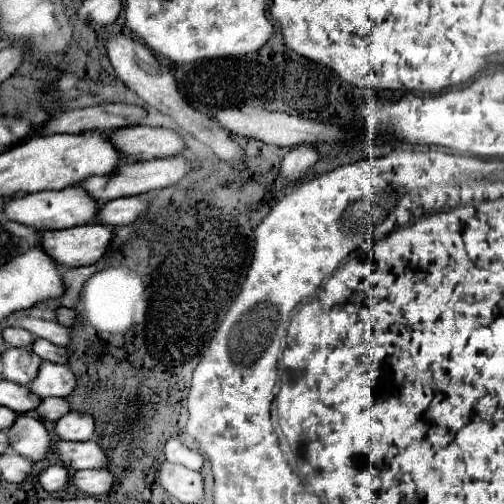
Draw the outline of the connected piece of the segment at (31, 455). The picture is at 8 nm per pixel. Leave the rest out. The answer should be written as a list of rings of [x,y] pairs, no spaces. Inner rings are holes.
[[[18,415],[16,423],[6,431],[10,447],[30,459],[30,461],[40,461],[46,459],[48,449],[50,449],[50,435],[42,421],[30,417],[30,415]]]

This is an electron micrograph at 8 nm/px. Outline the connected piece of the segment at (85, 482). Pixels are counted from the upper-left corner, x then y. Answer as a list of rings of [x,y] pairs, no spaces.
[[[88,469],[88,471],[76,471],[72,475],[74,485],[88,495],[104,495],[110,491],[114,477],[108,469]]]

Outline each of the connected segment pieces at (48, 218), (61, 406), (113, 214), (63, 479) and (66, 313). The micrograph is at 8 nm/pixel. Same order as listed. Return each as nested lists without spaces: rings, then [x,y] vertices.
[[[68,187],[60,191],[38,191],[24,197],[12,197],[4,205],[2,213],[10,221],[28,225],[36,231],[46,231],[46,229],[68,229],[72,225],[76,227],[76,225],[92,223],[92,215],[96,213],[96,207],[98,207],[98,201],[88,197],[86,191],[80,191],[80,187]]]
[[[56,397],[42,399],[40,405],[36,407],[36,413],[42,419],[48,419],[48,421],[56,421],[56,419],[60,419],[60,415],[66,415],[68,411],[70,411],[68,401],[66,399],[56,399]]]
[[[120,197],[106,201],[98,207],[98,213],[94,217],[96,223],[116,227],[116,225],[130,225],[142,211],[146,211],[148,201],[140,197]]]
[[[50,465],[50,467],[46,467],[46,469],[38,475],[38,483],[40,483],[42,489],[46,489],[48,493],[62,491],[64,485],[68,483],[68,471],[66,471],[62,465]]]
[[[58,307],[56,309],[56,321],[64,327],[72,327],[76,321],[76,311],[68,309],[68,307]]]

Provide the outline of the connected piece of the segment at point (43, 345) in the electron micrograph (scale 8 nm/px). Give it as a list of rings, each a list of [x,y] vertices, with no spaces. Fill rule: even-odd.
[[[36,339],[30,347],[40,359],[52,361],[52,363],[68,363],[68,351],[64,347],[58,347],[46,339]]]

